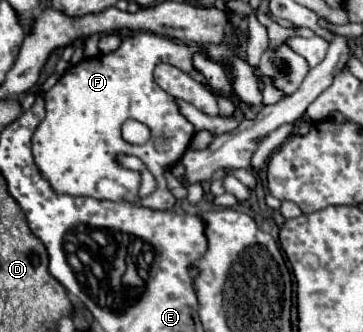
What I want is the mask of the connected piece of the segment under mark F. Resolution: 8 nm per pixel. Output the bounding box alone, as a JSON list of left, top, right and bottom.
[33,32,205,210]

